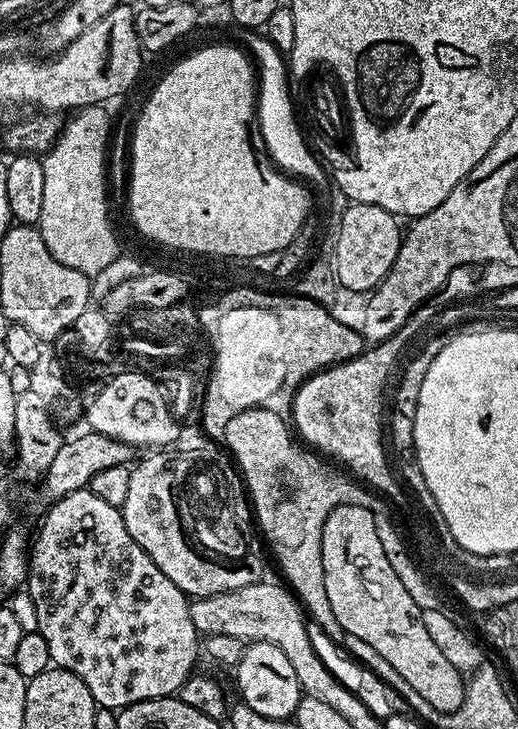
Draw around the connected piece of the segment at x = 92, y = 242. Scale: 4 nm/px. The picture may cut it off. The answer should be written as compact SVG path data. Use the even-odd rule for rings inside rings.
M93 106L79 109L69 124L61 127L56 143L43 157L46 182L42 186L42 214L39 230L46 242L46 250L66 266L85 274L95 274L109 266L118 255L112 220L108 217L108 188L104 185L104 155L108 152L107 107Z

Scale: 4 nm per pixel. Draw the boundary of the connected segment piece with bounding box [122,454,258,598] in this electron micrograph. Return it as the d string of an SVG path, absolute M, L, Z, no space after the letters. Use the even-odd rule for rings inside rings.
M148 454L137 468L131 469L132 485L126 494L123 506L126 530L146 550L146 554L178 586L189 598L213 596L223 592L233 592L242 586L257 583L258 577L252 573L252 568L240 568L240 564L226 562L212 552L204 552L204 548L192 541L187 530L181 527L181 519L173 504L173 485L178 479L177 465L168 464L164 454Z

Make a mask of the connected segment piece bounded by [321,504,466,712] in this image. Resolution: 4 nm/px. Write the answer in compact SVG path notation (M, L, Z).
M353 504L338 506L326 518L321 540L324 582L342 630L378 650L436 710L459 710L464 701L465 677L438 650L424 625L423 611L407 593L402 578L394 574L382 538L378 538L375 511Z

